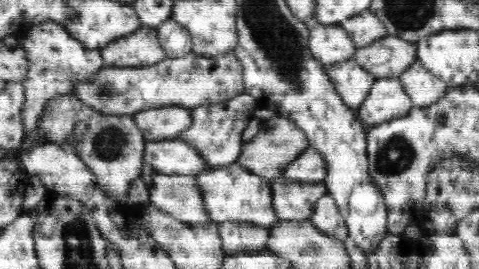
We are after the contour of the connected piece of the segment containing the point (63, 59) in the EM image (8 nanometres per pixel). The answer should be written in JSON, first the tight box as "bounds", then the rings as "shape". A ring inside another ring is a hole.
{"bounds":[20,22,104,135],"shape":[[[42,22],[32,27],[25,38],[20,38],[25,51],[29,68],[23,81],[24,109],[22,109],[22,124],[25,135],[34,135],[40,125],[40,115],[46,105],[58,97],[74,95],[74,87],[92,77],[96,71],[104,67],[99,50],[89,50],[74,39],[59,23]]]}

